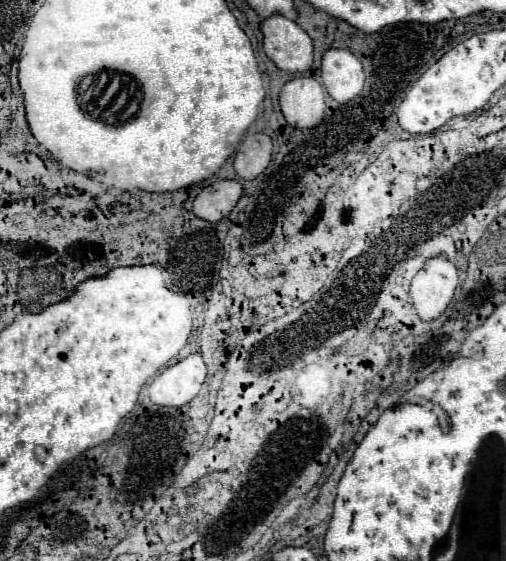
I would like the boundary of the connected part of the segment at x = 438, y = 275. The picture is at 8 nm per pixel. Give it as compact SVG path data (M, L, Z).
M430 258L424 268L414 276L410 298L418 316L424 322L432 322L444 314L448 308L454 290L458 286L458 270L456 266L442 258Z

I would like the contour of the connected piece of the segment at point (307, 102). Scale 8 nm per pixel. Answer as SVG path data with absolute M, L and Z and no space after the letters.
M300 76L284 84L280 106L294 128L314 128L324 116L324 88L312 76Z

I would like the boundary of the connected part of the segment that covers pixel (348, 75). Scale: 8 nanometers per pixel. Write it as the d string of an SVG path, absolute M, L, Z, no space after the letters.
M330 48L322 58L322 82L336 102L348 102L362 92L364 70L350 50Z

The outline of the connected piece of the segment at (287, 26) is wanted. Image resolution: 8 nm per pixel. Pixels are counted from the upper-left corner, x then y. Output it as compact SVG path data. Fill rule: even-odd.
M280 14L262 22L264 50L268 58L284 72L306 72L314 64L314 44L306 30Z

